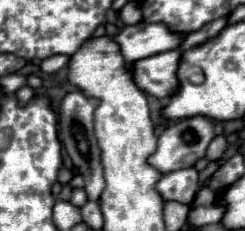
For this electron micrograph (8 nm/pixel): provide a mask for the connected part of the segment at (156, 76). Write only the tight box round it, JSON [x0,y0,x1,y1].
[131,51,179,99]

